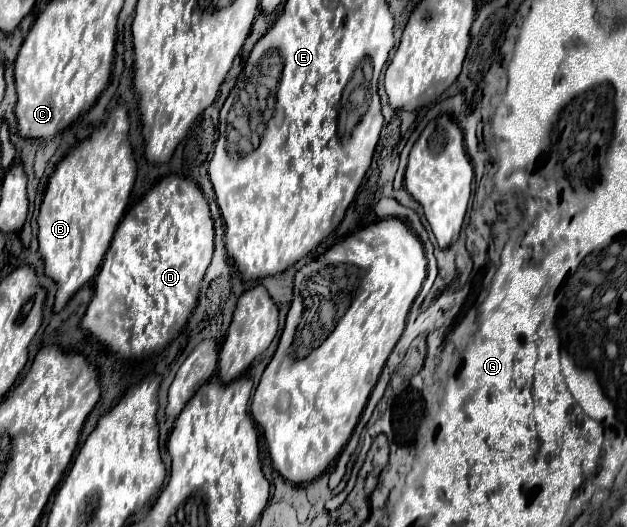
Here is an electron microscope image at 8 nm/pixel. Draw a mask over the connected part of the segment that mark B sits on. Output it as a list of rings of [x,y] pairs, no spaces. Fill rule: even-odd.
[[[116,107],[106,123],[92,133],[90,139],[82,141],[74,147],[56,167],[48,181],[48,189],[38,215],[38,241],[40,241],[40,257],[44,261],[44,273],[56,283],[56,301],[54,313],[62,311],[70,297],[86,285],[100,269],[100,263],[110,247],[112,235],[126,212],[130,199],[130,191],[136,179],[136,165],[132,157],[132,147],[128,143],[128,113],[124,107]]]

